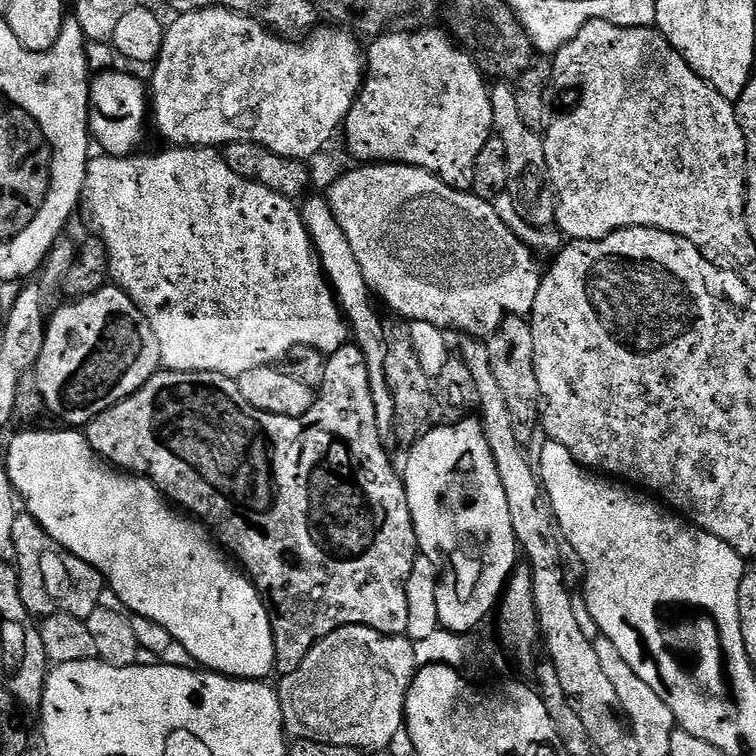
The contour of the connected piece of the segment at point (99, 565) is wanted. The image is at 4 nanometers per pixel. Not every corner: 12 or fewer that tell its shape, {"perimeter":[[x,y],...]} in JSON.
{"perimeter":[[83,431],[9,480],[69,556],[201,669],[267,681],[268,611],[209,529]]}

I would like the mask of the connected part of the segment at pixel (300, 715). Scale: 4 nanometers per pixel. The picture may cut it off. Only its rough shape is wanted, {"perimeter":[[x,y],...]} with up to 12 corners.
{"perimeter":[[357,624],[279,677],[292,740],[387,750],[417,671]]}

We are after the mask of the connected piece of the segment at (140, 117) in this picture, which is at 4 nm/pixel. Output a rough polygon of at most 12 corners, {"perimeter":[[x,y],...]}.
{"perimeter":[[109,70],[88,90],[90,132],[110,156],[144,140],[150,92]]}

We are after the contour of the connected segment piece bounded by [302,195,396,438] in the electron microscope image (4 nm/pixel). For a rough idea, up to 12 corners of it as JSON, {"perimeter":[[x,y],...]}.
{"perimeter":[[323,195],[304,225],[343,319],[368,360],[376,426],[394,432],[384,334],[362,266]]}

